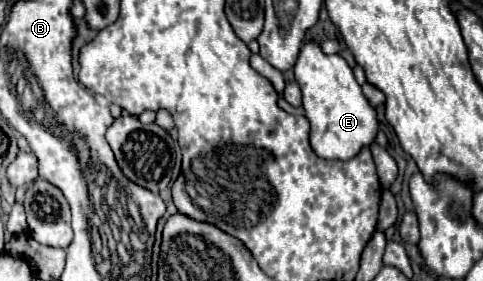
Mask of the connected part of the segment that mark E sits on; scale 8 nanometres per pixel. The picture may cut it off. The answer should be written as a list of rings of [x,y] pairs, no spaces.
[[[306,41],[294,65],[294,75],[302,89],[306,117],[312,125],[310,145],[318,157],[346,161],[358,155],[362,147],[368,147],[376,139],[376,111],[364,97],[362,87],[356,83],[354,73],[344,57],[326,55],[320,45]]]

